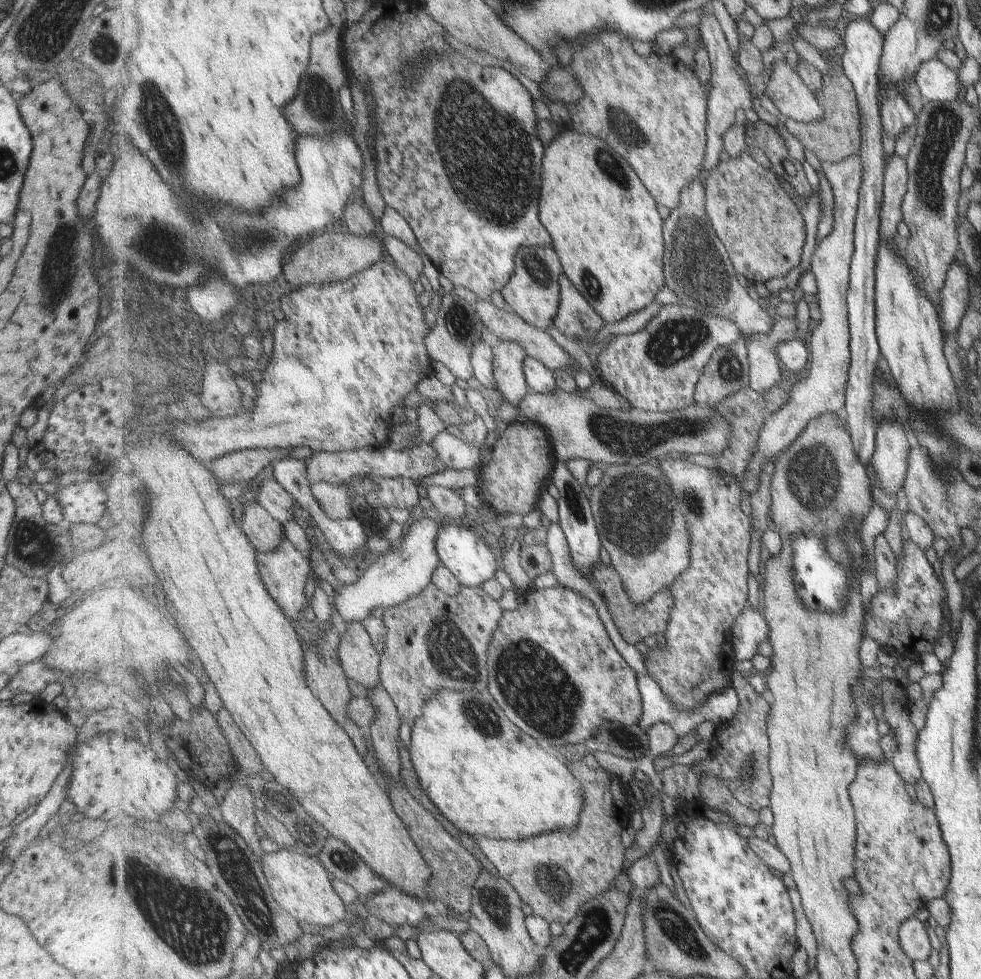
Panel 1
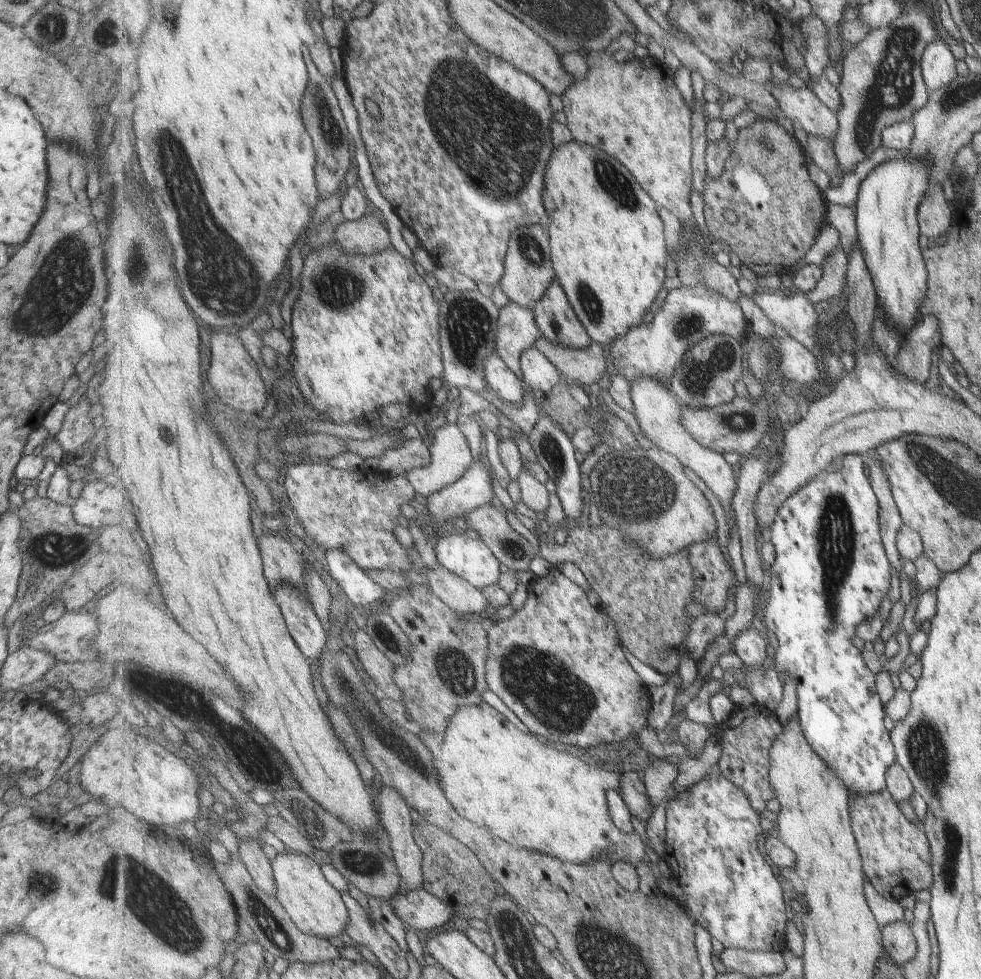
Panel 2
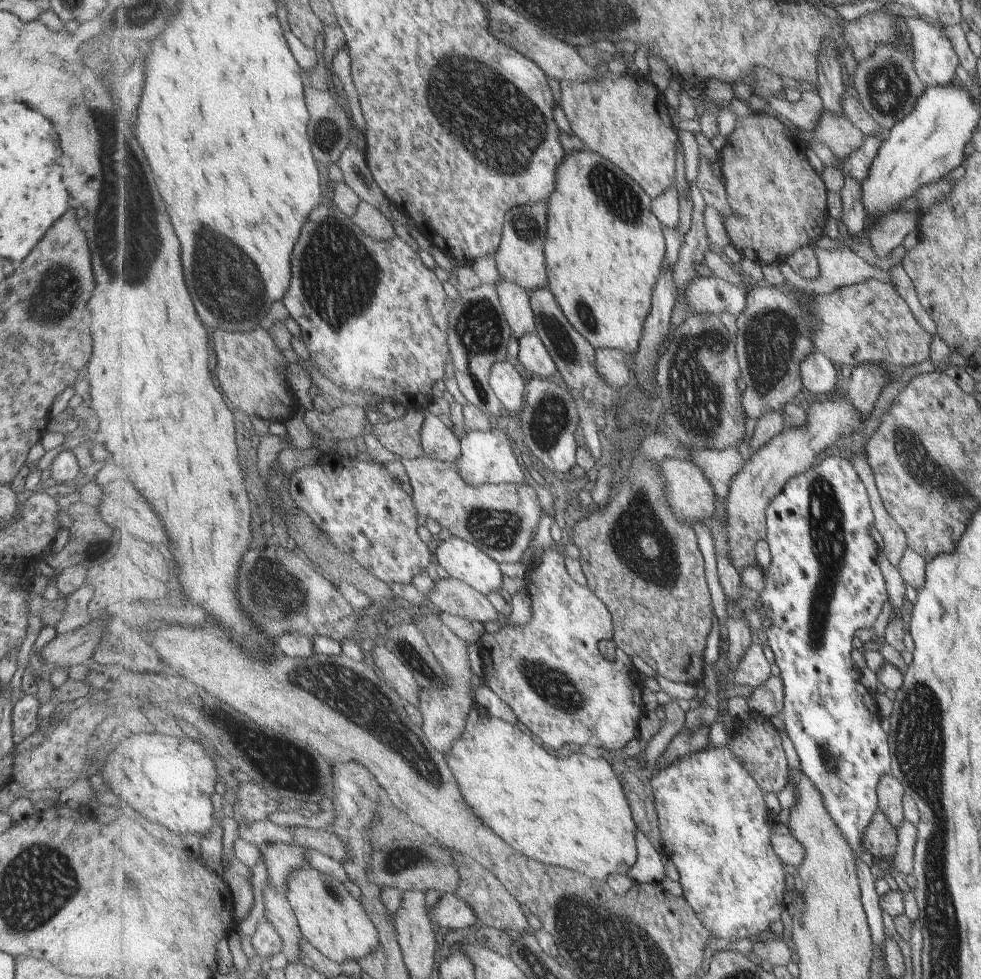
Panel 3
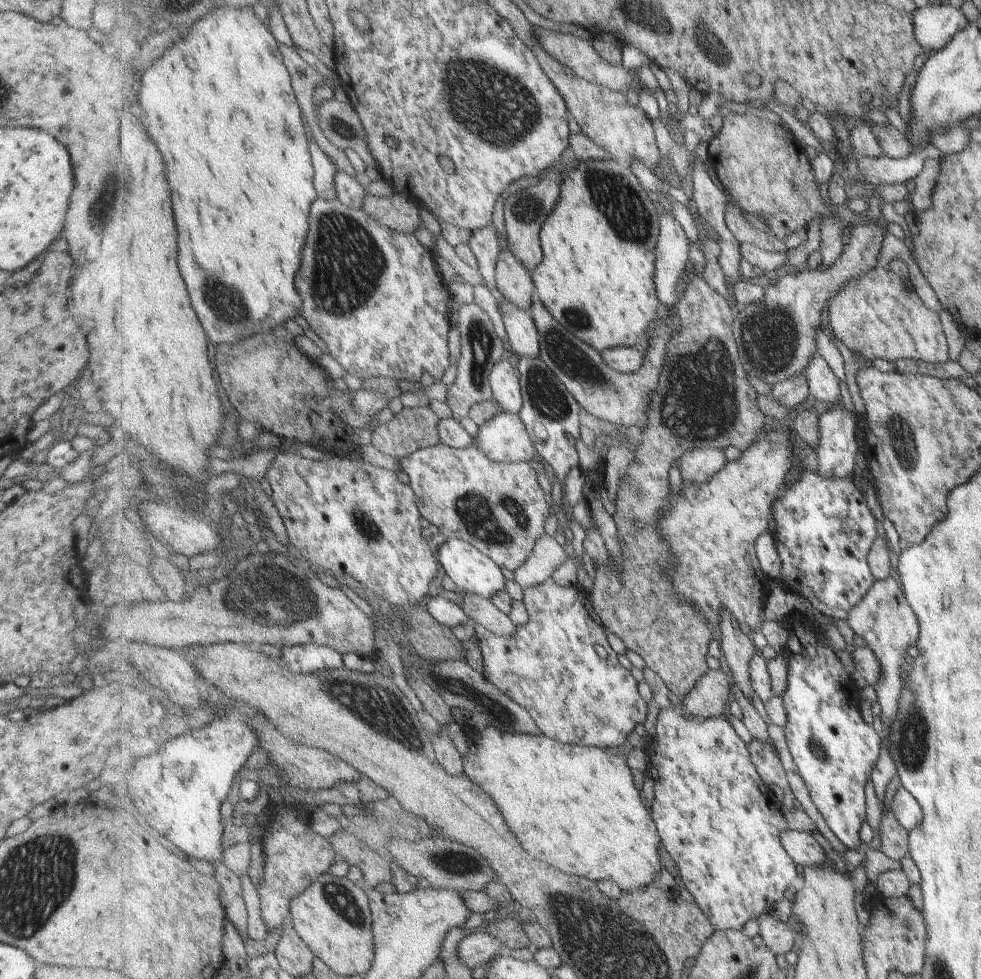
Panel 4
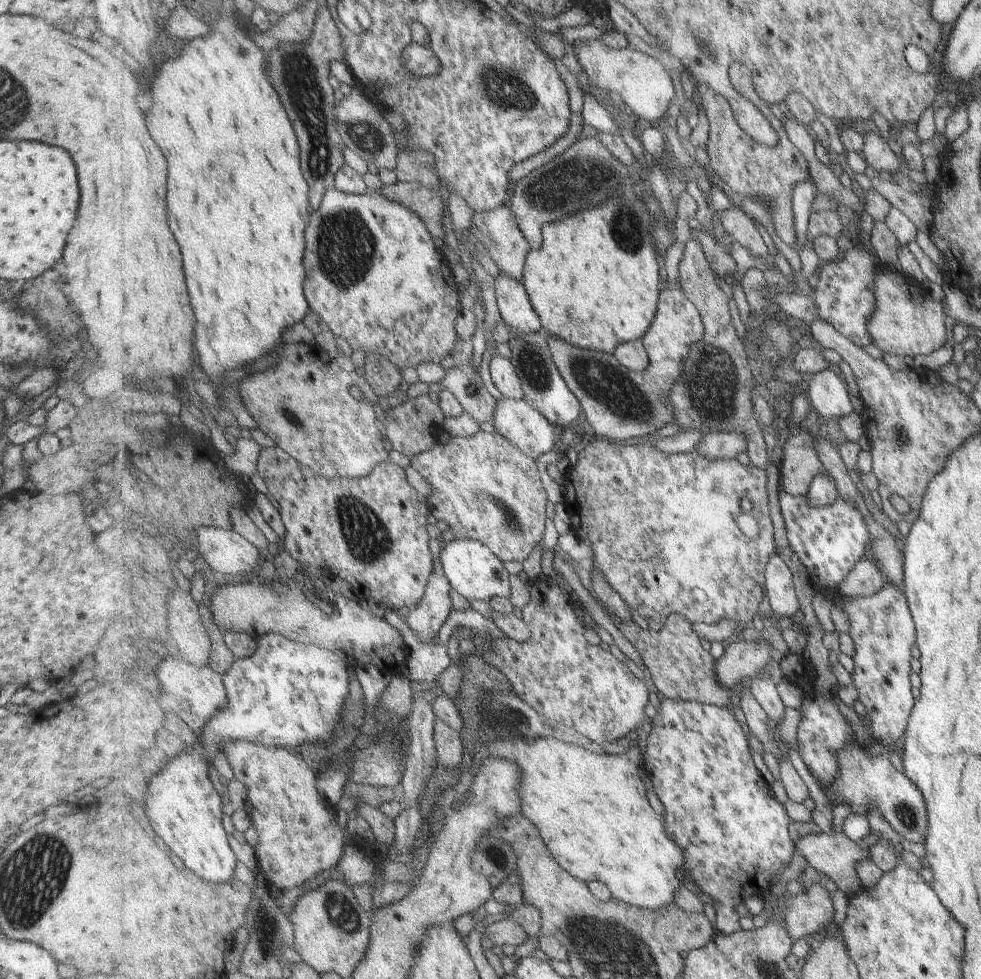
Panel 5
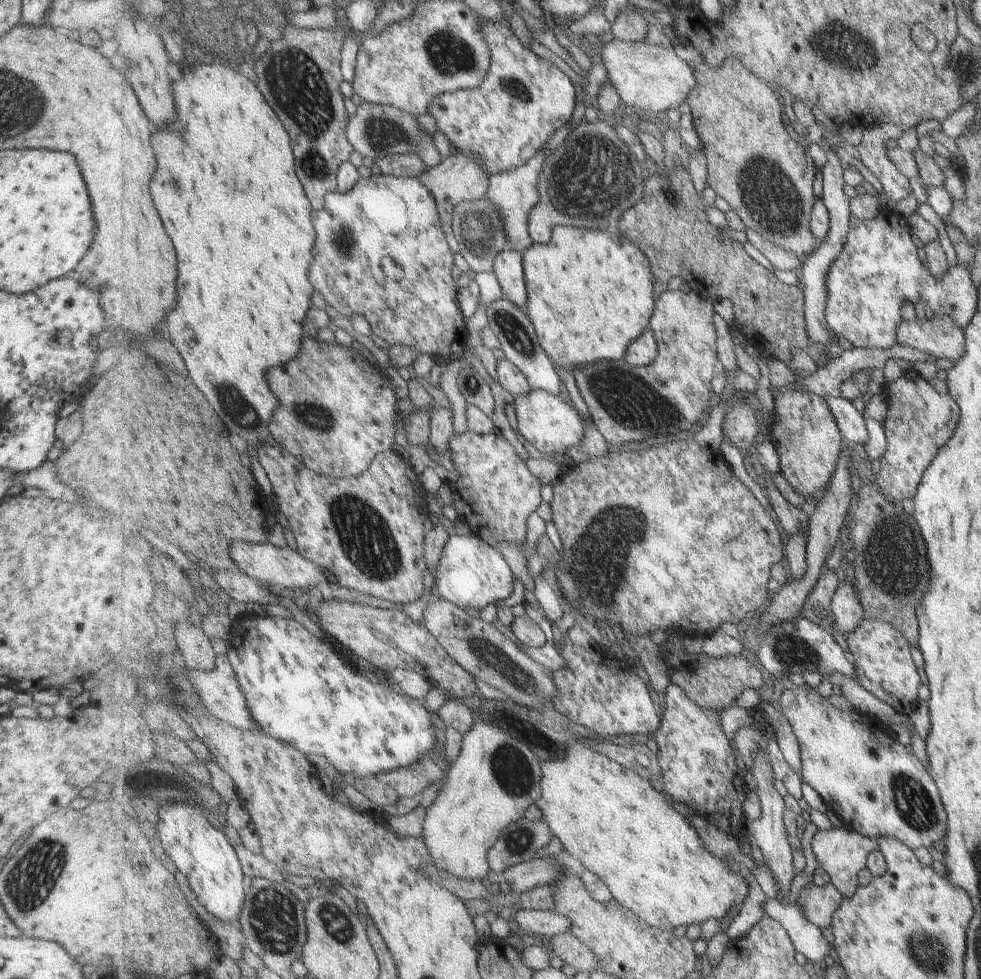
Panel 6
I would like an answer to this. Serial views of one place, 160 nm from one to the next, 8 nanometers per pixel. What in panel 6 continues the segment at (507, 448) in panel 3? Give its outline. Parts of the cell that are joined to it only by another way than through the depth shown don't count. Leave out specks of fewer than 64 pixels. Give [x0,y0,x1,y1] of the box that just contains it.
[514,390,585,456]

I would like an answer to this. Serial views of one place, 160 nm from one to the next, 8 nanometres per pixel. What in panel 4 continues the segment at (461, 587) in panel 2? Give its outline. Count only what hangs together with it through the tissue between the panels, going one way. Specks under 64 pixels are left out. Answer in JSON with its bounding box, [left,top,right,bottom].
[458,593,516,637]

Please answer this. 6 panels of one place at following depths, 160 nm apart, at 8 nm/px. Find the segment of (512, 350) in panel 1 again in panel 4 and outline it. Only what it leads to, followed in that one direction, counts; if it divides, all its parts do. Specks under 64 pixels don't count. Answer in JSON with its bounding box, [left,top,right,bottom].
[496,244,537,312]

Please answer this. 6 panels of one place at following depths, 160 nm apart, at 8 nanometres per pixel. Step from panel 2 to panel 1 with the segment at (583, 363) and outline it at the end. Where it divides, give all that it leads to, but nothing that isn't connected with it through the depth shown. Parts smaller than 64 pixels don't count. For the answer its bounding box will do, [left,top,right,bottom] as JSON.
[475,299,575,370]

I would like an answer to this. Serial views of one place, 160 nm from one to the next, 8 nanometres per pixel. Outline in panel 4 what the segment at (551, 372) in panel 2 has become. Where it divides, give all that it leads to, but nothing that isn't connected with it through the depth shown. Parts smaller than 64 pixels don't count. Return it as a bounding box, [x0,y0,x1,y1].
[501,299,541,358]

